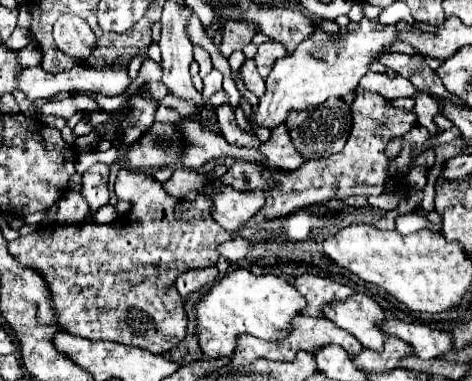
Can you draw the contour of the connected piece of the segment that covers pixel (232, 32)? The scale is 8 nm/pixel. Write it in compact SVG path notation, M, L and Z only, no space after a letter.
M230 19L230 21L226 23L226 27L224 27L224 43L222 43L222 47L220 47L220 53L222 53L224 57L230 57L232 51L242 49L244 45L248 45L254 33L256 33L256 29L254 29L250 23Z

